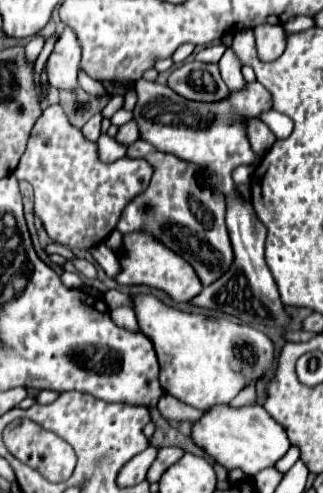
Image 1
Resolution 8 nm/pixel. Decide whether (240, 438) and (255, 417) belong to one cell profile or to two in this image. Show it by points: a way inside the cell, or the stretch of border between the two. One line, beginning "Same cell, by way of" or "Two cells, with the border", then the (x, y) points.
Same cell, by way of (251, 429)

